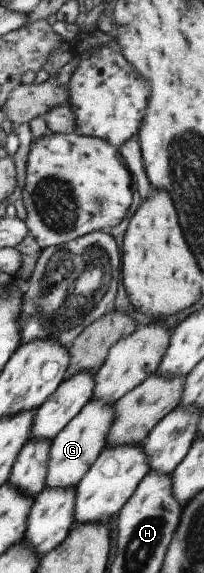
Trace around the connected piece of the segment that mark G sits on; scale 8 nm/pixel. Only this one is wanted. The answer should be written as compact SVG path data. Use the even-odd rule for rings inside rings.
M90 399L76 416L51 439L45 474L45 487L64 489L75 487L92 462L106 446L107 434L113 421L113 404Z

